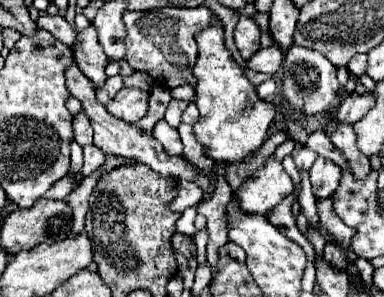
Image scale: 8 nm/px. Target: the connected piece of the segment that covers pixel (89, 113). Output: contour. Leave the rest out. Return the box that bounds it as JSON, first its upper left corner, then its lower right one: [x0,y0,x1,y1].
[67,64,213,194]

